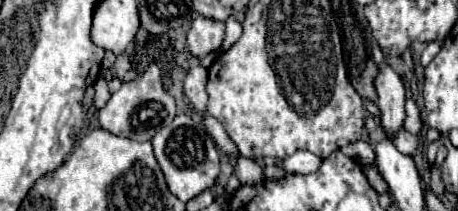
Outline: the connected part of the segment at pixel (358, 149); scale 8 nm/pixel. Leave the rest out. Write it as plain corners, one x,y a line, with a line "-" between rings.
359,140
359,142
351,144
351,146
345,146
341,152
343,152
345,156
359,156
363,164
371,164
371,162
375,160
373,148
371,148
367,142
363,142
363,140

